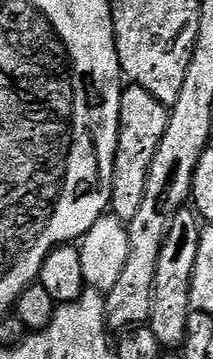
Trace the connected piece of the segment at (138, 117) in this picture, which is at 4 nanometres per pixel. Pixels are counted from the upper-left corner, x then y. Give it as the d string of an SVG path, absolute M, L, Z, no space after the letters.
M132 85L123 91L121 116L119 117L119 143L115 153L115 171L111 185L110 209L120 221L128 224L141 210L146 198L150 166L157 155L158 146L165 136L168 122L168 107L156 102L151 94L146 94L140 86Z

